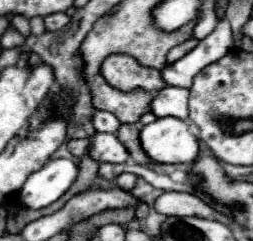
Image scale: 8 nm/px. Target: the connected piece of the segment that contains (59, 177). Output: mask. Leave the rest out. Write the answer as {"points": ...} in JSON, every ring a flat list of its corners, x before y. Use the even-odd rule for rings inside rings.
{"points":[[51,158,41,170,33,172,21,188,21,198,27,208,45,208,59,200,79,176,79,164,67,158]]}

